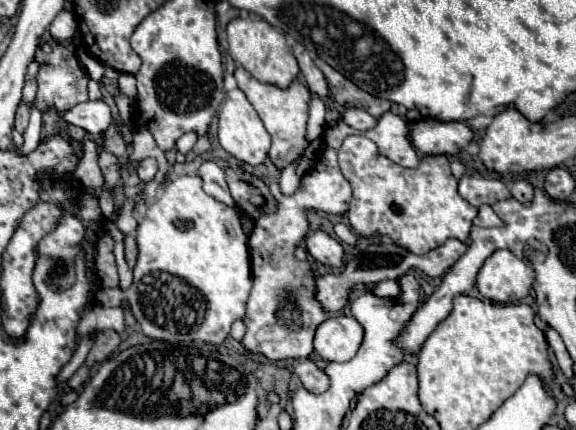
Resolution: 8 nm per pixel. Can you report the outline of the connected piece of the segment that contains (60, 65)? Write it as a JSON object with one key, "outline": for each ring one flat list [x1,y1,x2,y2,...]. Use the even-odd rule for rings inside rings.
{"outline":[[55,44,49,54,45,54,41,48,35,52,35,62,39,64,39,72,35,76,37,82,37,94,33,100,33,108,37,108,41,114,55,110,59,116,63,116,73,106,87,102,87,82,89,76,79,64,75,52,63,44]]}

